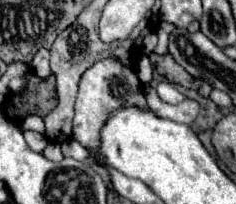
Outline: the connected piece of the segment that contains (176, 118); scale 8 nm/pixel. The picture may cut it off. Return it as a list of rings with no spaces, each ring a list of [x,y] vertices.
[[[145,86],[145,98],[147,98],[147,106],[157,116],[167,118],[167,120],[173,120],[173,122],[181,122],[181,124],[191,124],[197,118],[199,110],[201,110],[201,106],[195,100],[191,100],[191,98],[187,98],[181,104],[175,104],[175,106],[163,102],[157,96],[157,92],[155,92],[153,86]]]

